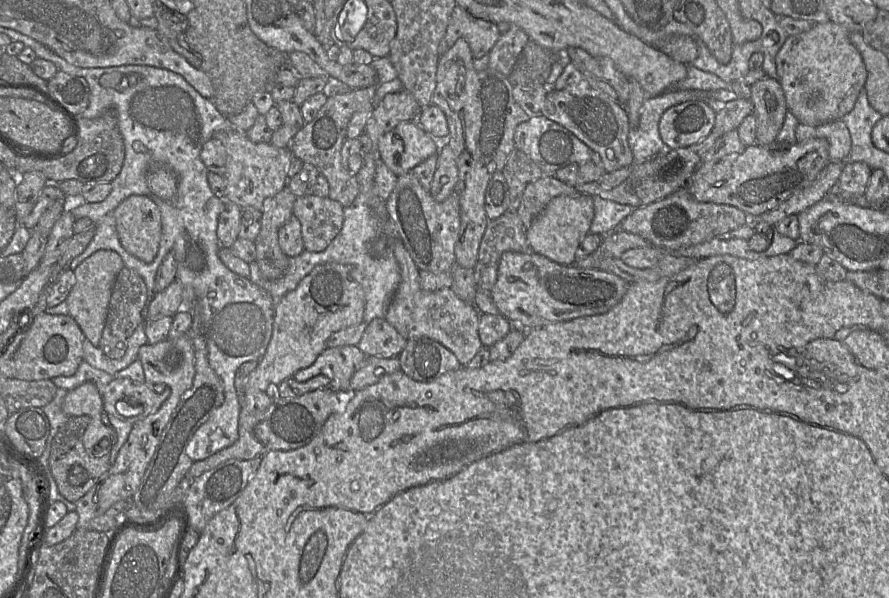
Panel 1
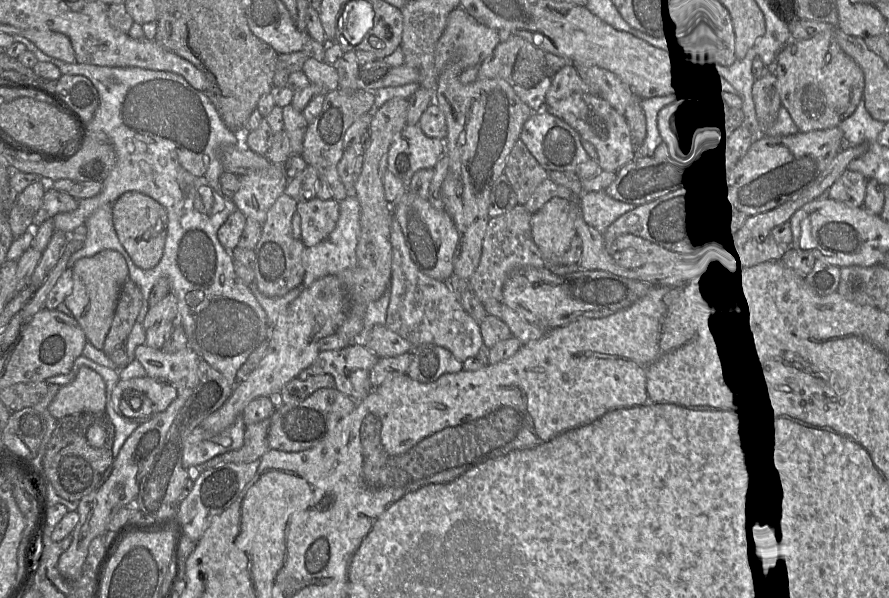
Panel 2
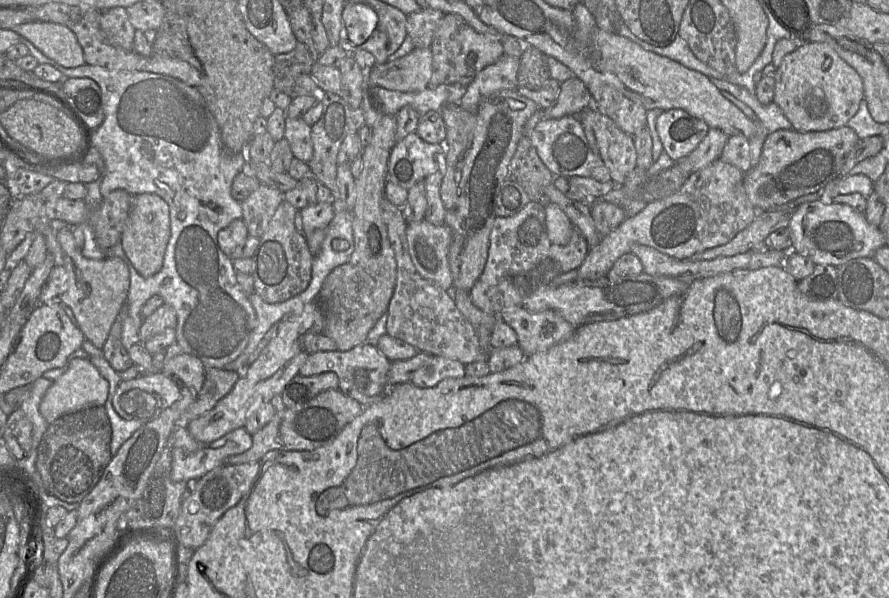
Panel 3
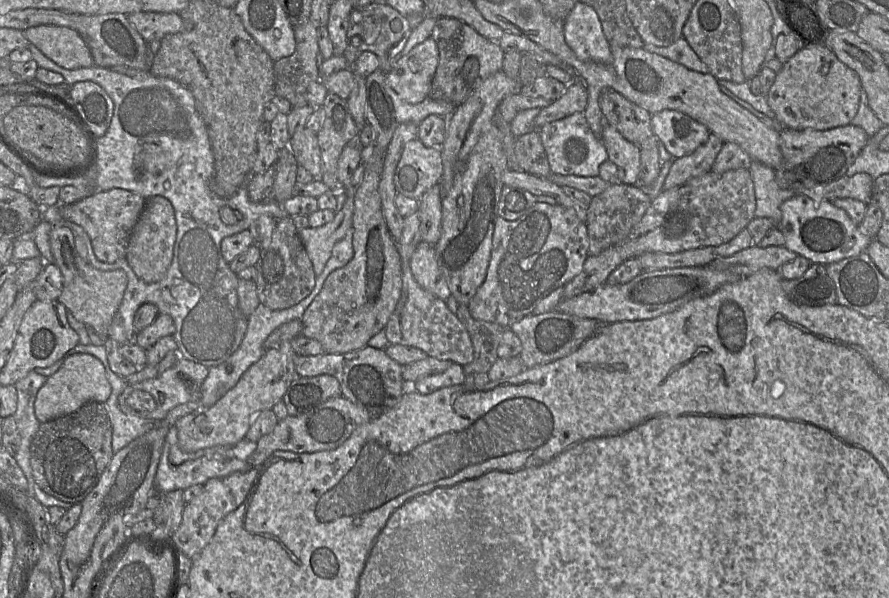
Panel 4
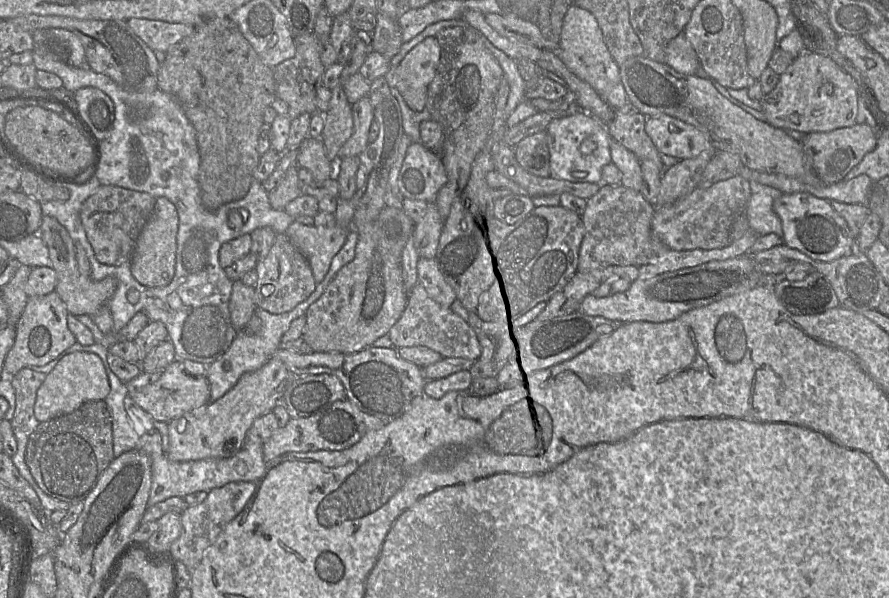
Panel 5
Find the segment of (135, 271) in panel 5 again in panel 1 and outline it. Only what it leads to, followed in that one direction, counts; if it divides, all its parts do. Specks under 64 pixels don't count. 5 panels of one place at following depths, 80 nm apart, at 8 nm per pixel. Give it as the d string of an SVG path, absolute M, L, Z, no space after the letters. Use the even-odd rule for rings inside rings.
M131 195L112 213L123 248L145 263L152 262L162 236L161 213L155 202L145 195Z

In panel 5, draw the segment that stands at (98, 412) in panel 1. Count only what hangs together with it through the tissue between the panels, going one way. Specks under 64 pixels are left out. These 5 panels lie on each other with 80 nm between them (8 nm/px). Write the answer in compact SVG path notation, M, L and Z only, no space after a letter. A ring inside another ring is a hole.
M73 352L56 364L38 388L34 415L39 422L45 422L70 413L85 402L104 400L109 393L110 383L102 359L90 352Z

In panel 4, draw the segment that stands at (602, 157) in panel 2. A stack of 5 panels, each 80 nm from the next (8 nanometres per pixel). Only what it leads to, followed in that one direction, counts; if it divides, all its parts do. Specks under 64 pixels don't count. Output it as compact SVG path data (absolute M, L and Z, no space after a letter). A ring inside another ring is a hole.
M604 124L601 140L605 145L608 160L618 167L619 182L626 185L635 185L640 172L640 148L625 139L616 128Z

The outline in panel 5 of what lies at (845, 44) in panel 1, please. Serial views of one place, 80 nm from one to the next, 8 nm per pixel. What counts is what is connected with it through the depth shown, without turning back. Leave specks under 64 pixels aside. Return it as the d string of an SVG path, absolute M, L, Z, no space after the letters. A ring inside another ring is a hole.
M804 51L779 76L776 87L761 102L768 124L801 136L855 125L859 96L858 83L832 59Z

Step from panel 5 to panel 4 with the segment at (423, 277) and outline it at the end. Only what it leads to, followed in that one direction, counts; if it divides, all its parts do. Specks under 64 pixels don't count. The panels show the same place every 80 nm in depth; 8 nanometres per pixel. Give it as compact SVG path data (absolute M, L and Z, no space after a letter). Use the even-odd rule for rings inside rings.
M420 241L411 256L410 267L423 289L444 301L449 298L451 291L439 269L434 245Z

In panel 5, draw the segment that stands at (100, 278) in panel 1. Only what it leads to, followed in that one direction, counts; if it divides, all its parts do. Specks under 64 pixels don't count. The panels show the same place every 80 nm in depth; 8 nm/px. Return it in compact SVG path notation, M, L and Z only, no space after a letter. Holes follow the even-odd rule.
M42 217L42 223L38 234L42 237L49 249L49 256L53 268L57 273L55 291L65 303L68 312L74 316L82 314L94 316L103 307L107 307L107 302L118 286L117 278L109 276L97 281L81 274L76 259L74 241L65 227L63 227L54 217Z

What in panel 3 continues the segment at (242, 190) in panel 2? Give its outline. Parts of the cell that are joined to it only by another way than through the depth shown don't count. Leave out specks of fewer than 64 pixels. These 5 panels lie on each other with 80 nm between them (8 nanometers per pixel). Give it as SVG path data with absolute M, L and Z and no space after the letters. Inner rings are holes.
M261 184L241 202L243 221L249 235L261 238L275 214L278 206L284 200L284 193L279 189Z

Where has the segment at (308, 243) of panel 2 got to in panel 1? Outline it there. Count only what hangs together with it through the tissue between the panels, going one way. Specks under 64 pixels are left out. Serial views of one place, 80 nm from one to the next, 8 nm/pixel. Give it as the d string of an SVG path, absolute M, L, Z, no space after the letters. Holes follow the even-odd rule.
M297 197L292 212L300 221L304 248L309 252L323 251L342 229L344 207L330 197Z

